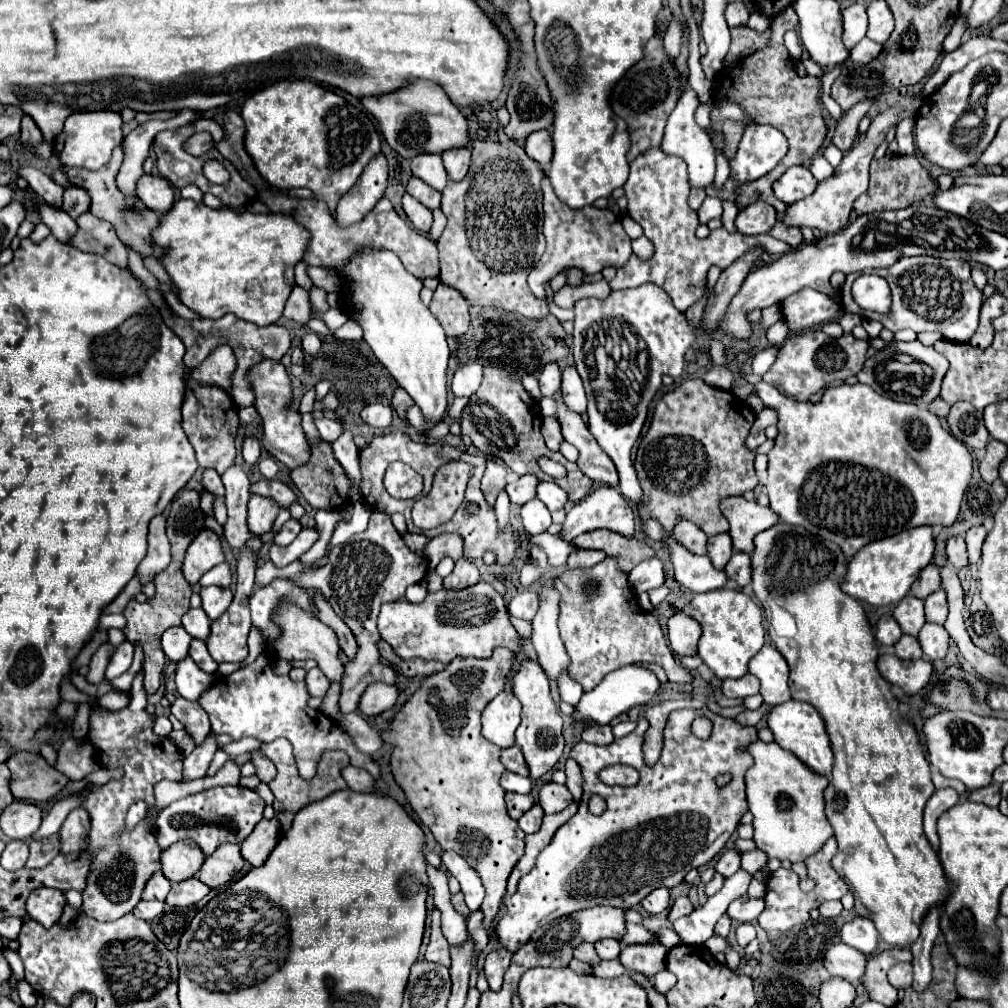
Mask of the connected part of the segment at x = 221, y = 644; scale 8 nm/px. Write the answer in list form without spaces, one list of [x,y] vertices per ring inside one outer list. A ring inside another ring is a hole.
[[[252,535],[246,545],[240,551],[238,557],[238,581],[236,581],[236,593],[234,593],[234,601],[228,607],[228,611],[222,613],[222,617],[218,617],[216,621],[212,621],[212,633],[206,639],[208,651],[212,655],[212,659],[216,663],[240,663],[248,657],[248,633],[250,633],[250,611],[248,611],[248,599],[252,595],[252,587],[254,587],[254,569],[256,569],[256,557],[258,551],[262,549],[262,539],[258,535]]]

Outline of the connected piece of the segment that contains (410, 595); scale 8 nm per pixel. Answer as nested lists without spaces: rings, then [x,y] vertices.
[[[416,583],[406,590],[406,599],[412,603],[421,603],[424,601],[425,595],[425,587],[421,587],[420,583]]]

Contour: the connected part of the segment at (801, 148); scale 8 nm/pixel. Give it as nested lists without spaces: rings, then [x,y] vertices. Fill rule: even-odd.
[[[786,7],[776,15],[772,23],[772,37],[770,43],[756,51],[752,57],[744,59],[740,69],[734,69],[734,75],[730,77],[730,93],[728,99],[744,107],[748,117],[756,123],[770,123],[778,131],[782,131],[790,143],[790,149],[786,157],[778,163],[778,167],[750,183],[742,183],[736,187],[736,205],[738,209],[748,207],[756,201],[768,201],[776,211],[784,211],[784,203],[772,195],[772,183],[792,165],[808,165],[808,161],[818,153],[822,147],[822,141],[826,137],[826,123],[822,117],[822,105],[818,101],[820,95],[820,79],[816,77],[798,77],[794,71],[794,61],[790,59],[788,49],[784,47],[784,33],[788,29],[794,29],[798,25],[798,15],[792,7]],[[750,69],[750,71],[748,71]]]

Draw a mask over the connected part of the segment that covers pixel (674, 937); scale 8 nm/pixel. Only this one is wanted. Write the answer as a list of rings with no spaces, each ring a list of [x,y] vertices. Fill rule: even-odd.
[[[661,928],[657,933],[660,942],[668,949],[672,949],[673,947],[682,944],[679,936],[668,928]]]

